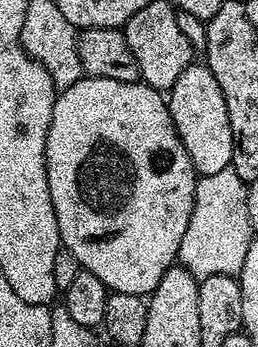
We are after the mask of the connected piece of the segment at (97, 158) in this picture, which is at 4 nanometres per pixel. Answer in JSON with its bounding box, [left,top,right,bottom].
[45,76,197,297]

